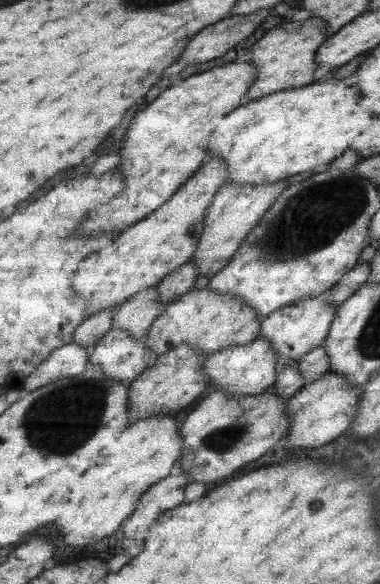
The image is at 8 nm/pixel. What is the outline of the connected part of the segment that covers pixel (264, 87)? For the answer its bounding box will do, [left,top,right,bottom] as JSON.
[245,16,332,101]

